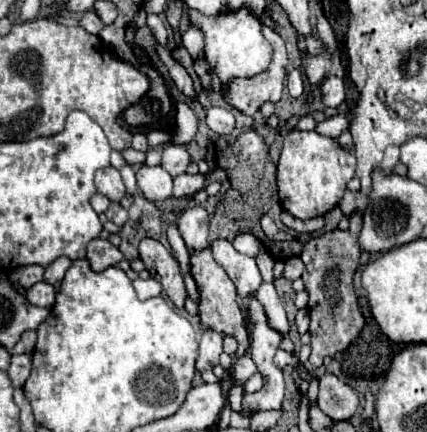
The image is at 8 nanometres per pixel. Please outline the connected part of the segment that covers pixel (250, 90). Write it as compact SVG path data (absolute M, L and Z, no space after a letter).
M263 26L265 38L273 46L273 60L271 68L255 78L237 78L229 84L227 94L223 96L225 102L239 108L243 114L255 114L263 102L277 102L283 94L285 82L285 66L287 66L287 52L281 36L271 28Z

